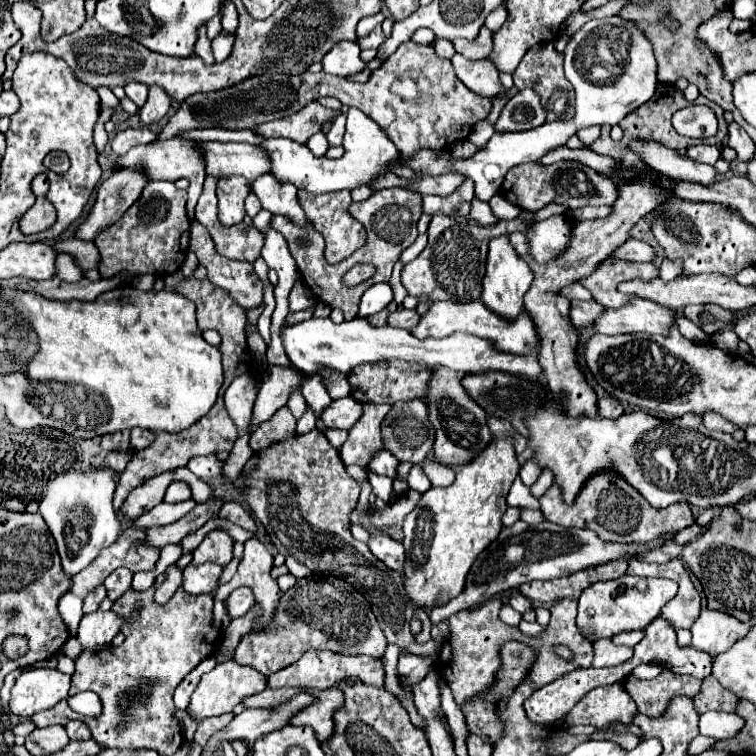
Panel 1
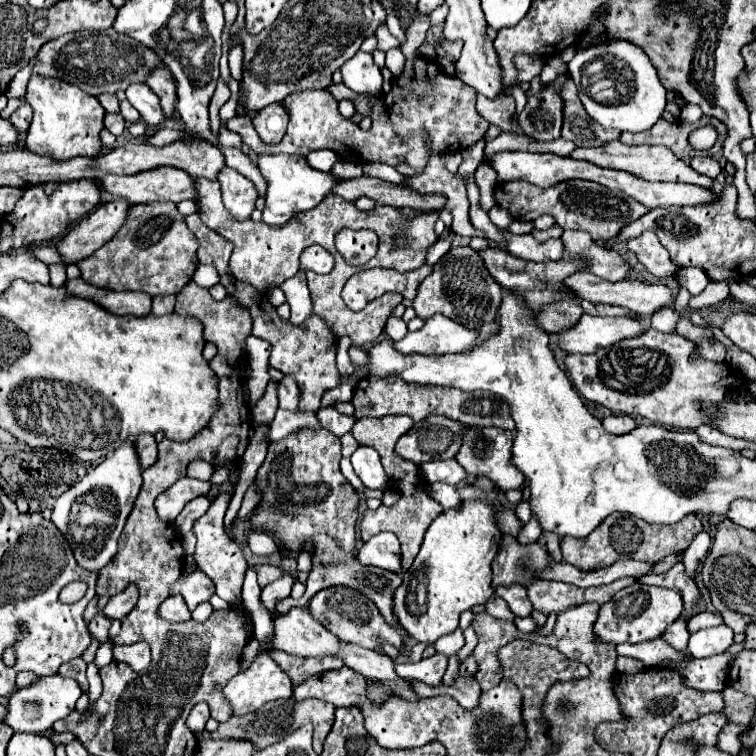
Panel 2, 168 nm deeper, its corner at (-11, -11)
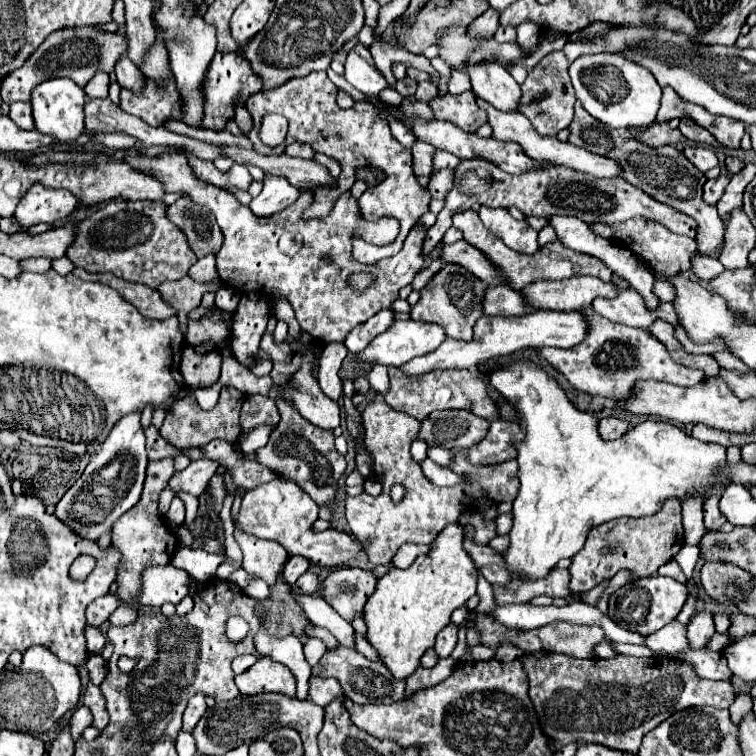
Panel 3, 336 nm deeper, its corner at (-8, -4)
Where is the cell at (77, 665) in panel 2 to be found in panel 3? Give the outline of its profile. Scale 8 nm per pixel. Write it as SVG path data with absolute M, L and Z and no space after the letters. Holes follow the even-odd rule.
M77 705L77 709L73 709L73 713L71 713L71 735L75 741L79 739L81 731L91 725L91 721L93 721L93 717L91 717L89 707Z

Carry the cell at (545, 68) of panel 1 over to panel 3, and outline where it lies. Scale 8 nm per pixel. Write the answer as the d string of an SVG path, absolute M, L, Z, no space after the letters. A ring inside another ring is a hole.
M579 101L575 103L575 117L569 125L569 143L619 161L627 169L623 179L627 179L635 187L643 189L657 201L661 201L669 207L675 207L677 211L683 211L689 217L693 217L698 224L697 250L710 257L719 257L723 247L723 233L725 233L723 221L715 207L701 201L701 191L703 191L707 177L693 163L689 163L687 157L683 157L681 149L671 147L671 145L665 145L659 149L647 147L647 145L639 143L627 129L611 129L611 127L603 125L601 121L597 121L595 117L591 117Z

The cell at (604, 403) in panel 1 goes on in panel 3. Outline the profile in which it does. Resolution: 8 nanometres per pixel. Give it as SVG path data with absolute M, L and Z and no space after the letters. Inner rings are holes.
M603 417L599 421L599 435L603 439L619 439L629 429L629 423L619 417Z

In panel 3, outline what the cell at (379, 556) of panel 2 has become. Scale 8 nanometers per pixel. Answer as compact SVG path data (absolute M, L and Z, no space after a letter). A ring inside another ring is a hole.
M273 479L265 485L255 487L245 493L243 503L241 503L241 511L237 515L237 523L245 533L251 533L261 539L279 541L287 549L289 555L301 555L317 567L335 569L335 567L341 567L341 565L357 559L359 553L365 551L361 541L351 539L343 531L327 529L321 533L313 533L311 523L315 521L315 511L319 511L319 507L295 483ZM301 501L305 501L305 503L301 503Z

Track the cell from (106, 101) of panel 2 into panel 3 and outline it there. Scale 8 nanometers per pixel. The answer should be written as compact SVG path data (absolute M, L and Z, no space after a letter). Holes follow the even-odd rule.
M97 73L85 85L85 93L87 93L89 99L105 99L107 97L107 89L109 89L109 75L107 73Z

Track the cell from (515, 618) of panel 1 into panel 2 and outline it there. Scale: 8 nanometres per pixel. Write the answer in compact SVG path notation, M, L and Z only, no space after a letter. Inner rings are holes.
M490 596L490 600L486 602L486 612L494 618L504 618L504 620L514 620L514 614L512 610L508 608L508 604L498 598L498 596Z

